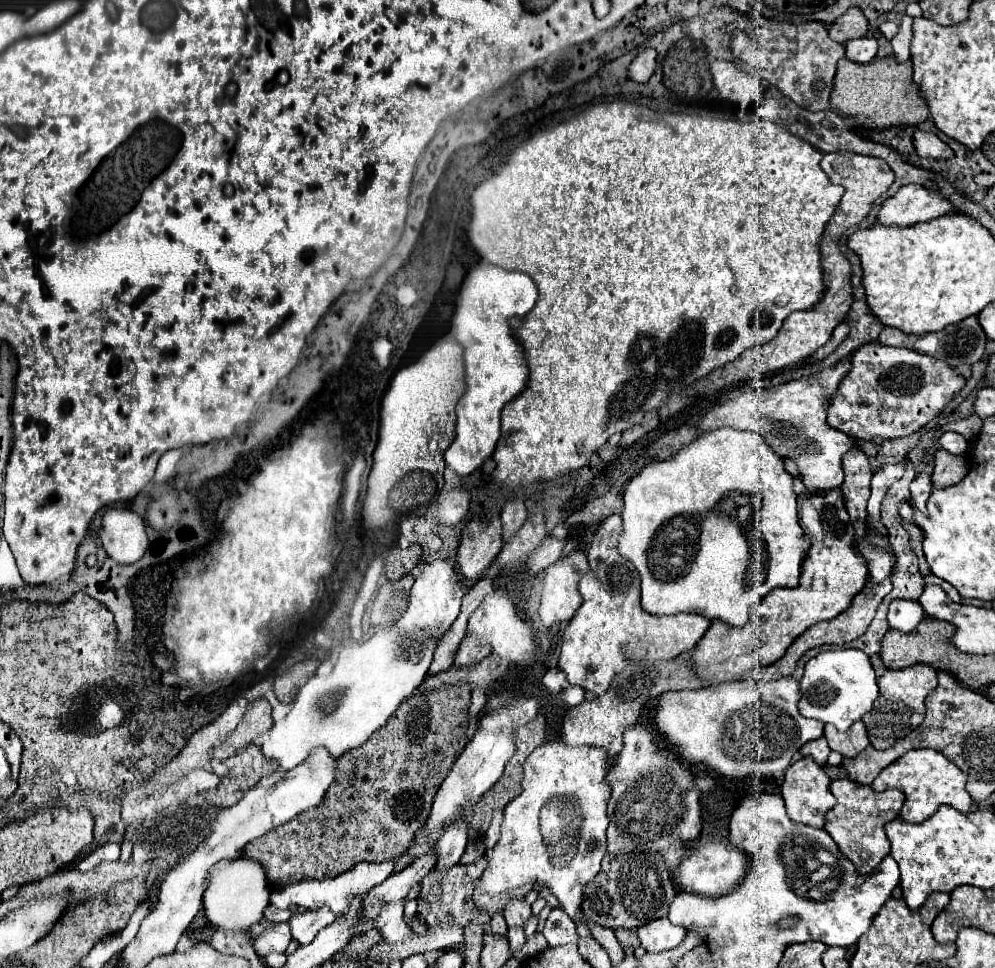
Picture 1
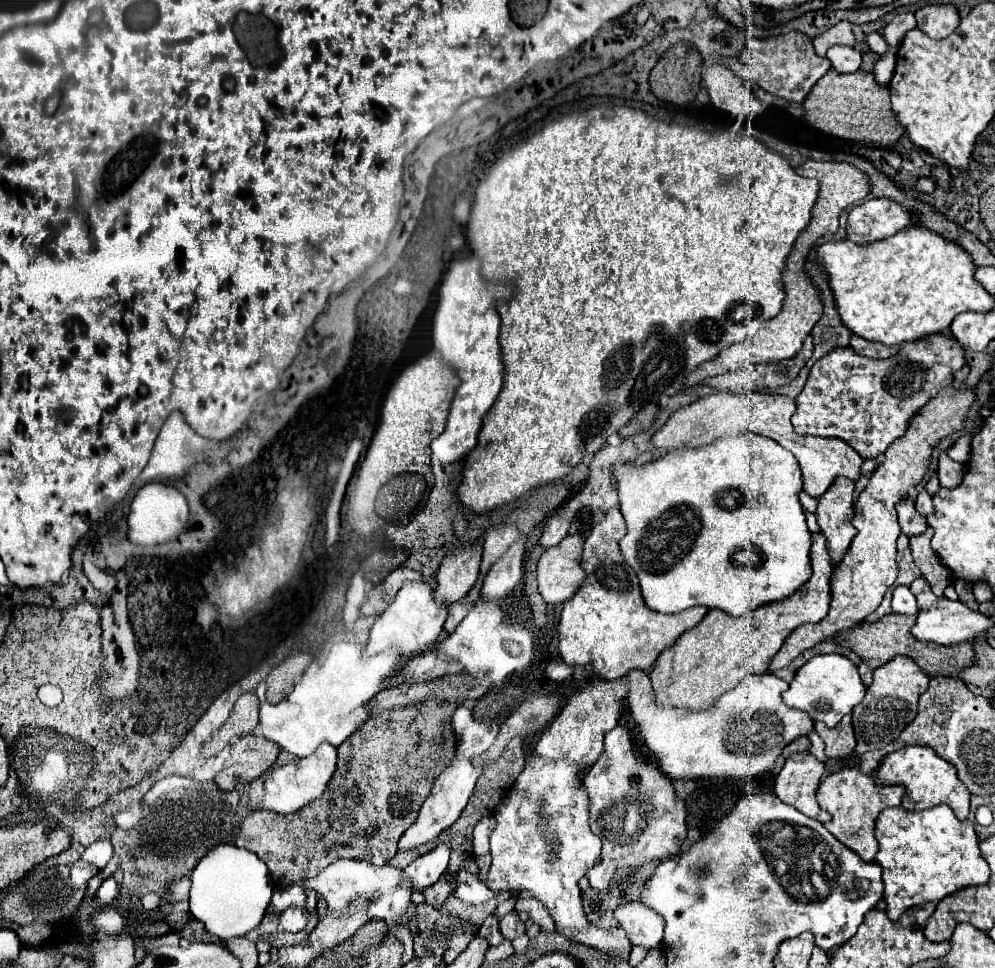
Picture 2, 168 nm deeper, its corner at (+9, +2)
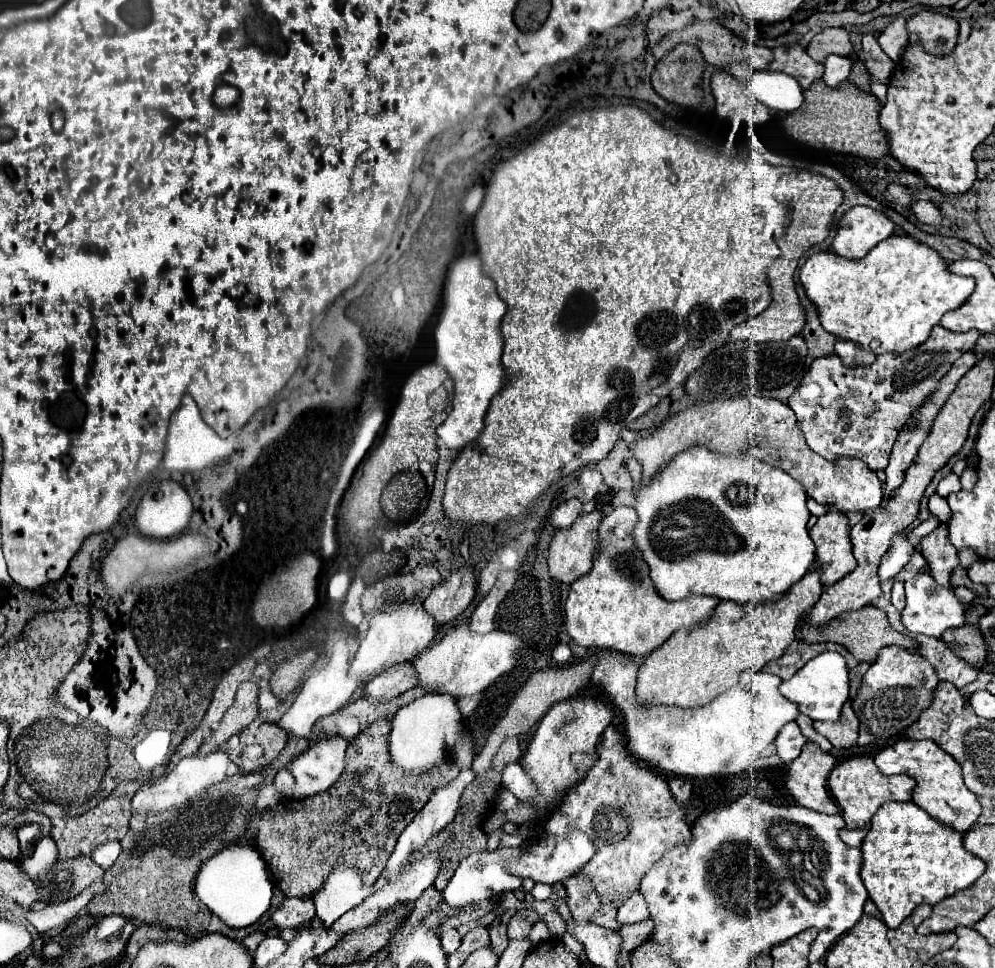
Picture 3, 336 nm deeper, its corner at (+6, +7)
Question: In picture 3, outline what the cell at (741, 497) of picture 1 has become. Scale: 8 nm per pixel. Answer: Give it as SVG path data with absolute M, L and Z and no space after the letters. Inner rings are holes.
M705 446L687 448L665 464L649 484L641 484L635 490L633 508L639 520L633 540L651 568L655 590L669 602L693 594L715 596L737 604L777 602L809 572L815 560L815 544L807 532L811 514L805 502L807 494L801 484L781 468L773 468L741 452L721 456L719 452L709 452Z

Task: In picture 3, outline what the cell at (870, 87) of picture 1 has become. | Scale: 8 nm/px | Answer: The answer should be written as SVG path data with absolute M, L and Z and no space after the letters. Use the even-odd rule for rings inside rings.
M815 80L813 86L803 92L803 96L803 106L795 112L789 112L783 120L783 128L793 140L799 140L813 148L855 154L865 160L877 160L889 152L885 130L879 124L879 112L883 104L871 92L859 90L849 80L837 88L829 88L823 80Z

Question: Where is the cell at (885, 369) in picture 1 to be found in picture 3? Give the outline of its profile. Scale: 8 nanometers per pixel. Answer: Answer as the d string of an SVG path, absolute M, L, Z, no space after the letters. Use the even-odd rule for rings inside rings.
M937 326L933 328L931 338L925 344L905 352L903 356L877 356L877 360L871 366L845 368L845 364L841 364L841 360L837 360L837 356L833 354L819 356L817 360L813 360L809 372L801 380L801 386L793 392L793 396L787 402L797 416L797 424L807 440L807 446L827 460L833 460L835 456L855 456L861 458L871 470L885 470L899 428L907 424L911 414L937 388L939 380L951 370L951 364L975 346L977 338L977 330L955 334L943 326Z

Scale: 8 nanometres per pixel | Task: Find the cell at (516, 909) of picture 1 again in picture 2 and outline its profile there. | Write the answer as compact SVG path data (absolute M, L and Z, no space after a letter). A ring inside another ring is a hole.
M516 911L504 915L504 919L500 921L500 931L502 931L504 939L510 939L510 941L512 941L516 935L524 933L524 923L520 921L520 917L518 917Z

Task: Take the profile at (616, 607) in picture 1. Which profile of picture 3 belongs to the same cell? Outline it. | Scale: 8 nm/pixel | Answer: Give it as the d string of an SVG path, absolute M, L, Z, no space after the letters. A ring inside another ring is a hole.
M619 506L599 524L599 544L593 554L593 568L571 584L565 602L565 626L577 646L611 648L629 656L649 656L675 630L705 620L719 604L713 596L689 596L681 602L663 600L649 578L649 566L635 548L631 532L637 514L629 506Z

